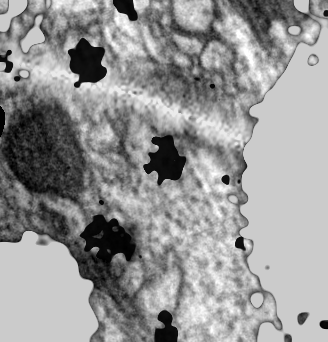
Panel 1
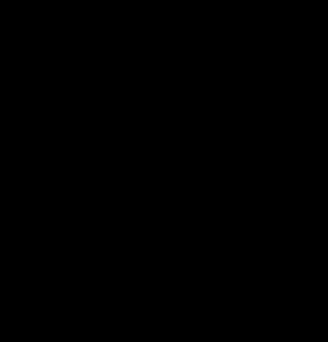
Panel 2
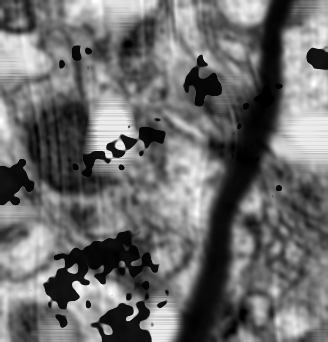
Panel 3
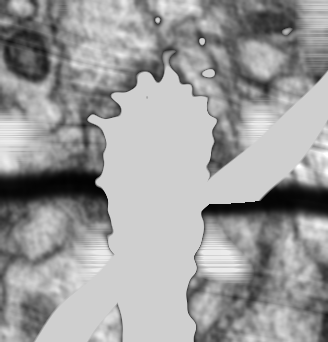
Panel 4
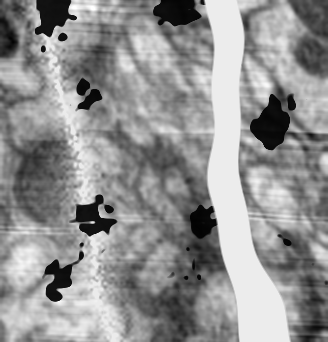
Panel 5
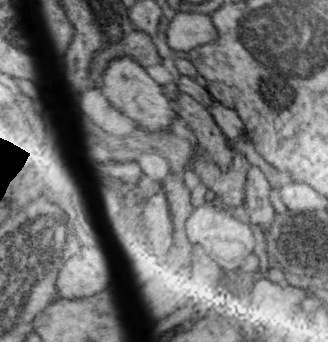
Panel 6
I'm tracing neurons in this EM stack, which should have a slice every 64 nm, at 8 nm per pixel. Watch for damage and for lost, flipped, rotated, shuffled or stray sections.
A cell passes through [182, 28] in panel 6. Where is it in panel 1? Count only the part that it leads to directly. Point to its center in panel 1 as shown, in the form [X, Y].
[195, 10]

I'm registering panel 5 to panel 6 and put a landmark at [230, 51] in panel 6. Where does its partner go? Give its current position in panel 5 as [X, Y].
[284, 15]

